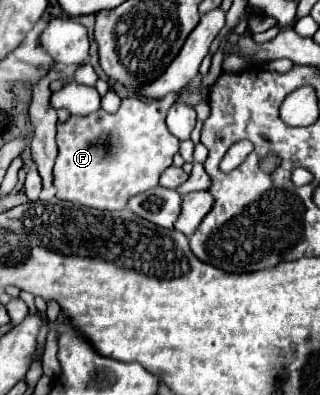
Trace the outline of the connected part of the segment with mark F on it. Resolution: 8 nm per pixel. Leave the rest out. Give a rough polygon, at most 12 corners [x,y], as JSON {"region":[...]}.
{"region":[[180,91],[58,123],[56,197],[118,211],[180,145]]}

